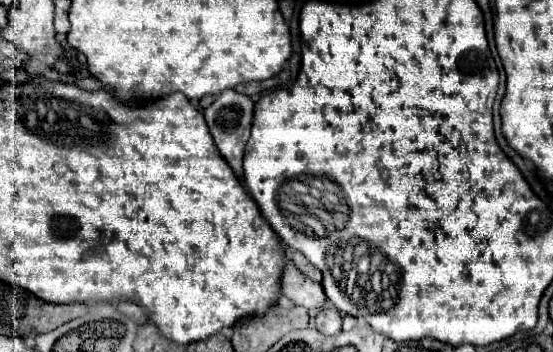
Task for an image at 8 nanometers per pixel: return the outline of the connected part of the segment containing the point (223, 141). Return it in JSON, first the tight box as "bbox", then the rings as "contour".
{"bbox":[203,90,253,182],"contour":[[[225,90],[221,92],[215,102],[203,110],[203,116],[207,120],[207,126],[209,126],[209,132],[213,136],[213,142],[217,146],[217,150],[221,152],[221,156],[225,158],[225,162],[233,168],[235,176],[243,182],[243,168],[241,168],[241,162],[243,162],[243,152],[245,152],[245,144],[249,140],[249,132],[251,132],[251,108],[253,108],[253,102],[249,96],[245,94],[239,94],[235,90]]]}

